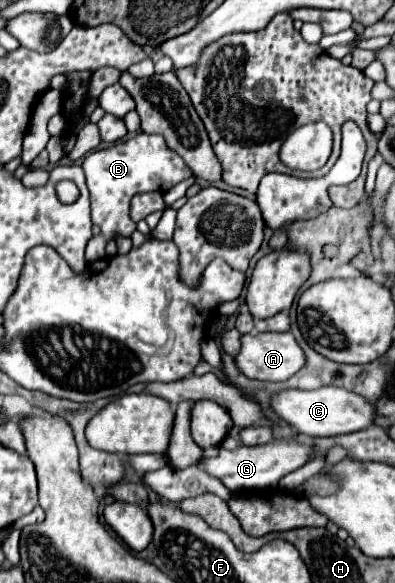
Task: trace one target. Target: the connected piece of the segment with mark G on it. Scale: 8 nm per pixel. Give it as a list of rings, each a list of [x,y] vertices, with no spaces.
[[[270,441],[266,445],[256,445],[256,447],[238,447],[238,449],[224,449],[220,447],[216,457],[206,457],[200,459],[198,467],[220,479],[230,491],[236,493],[252,493],[252,491],[262,491],[268,487],[276,487],[278,479],[284,477],[286,473],[292,473],[296,469],[300,469],[306,461],[308,455],[312,453],[312,447],[308,441],[298,443],[298,441]]]

